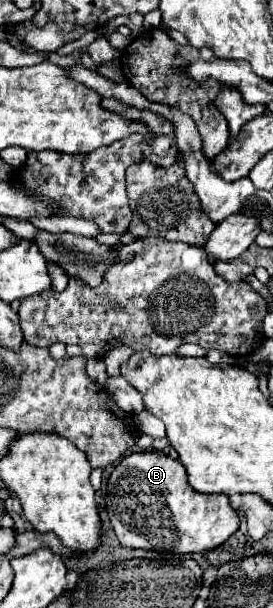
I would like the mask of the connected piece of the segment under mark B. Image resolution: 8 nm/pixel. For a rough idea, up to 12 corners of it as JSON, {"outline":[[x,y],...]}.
{"outline":[[159,451],[113,469],[105,507],[129,549],[211,551],[239,529]]}

